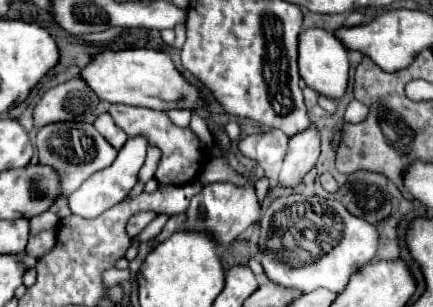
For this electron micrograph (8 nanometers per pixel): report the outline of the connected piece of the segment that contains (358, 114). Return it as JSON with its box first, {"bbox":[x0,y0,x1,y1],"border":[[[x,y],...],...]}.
{"bbox":[343,101,367,123],"border":[[[351,101],[345,115],[343,115],[343,119],[349,121],[349,123],[359,123],[365,117],[367,117],[367,107],[363,103],[359,103],[359,101]]]}

